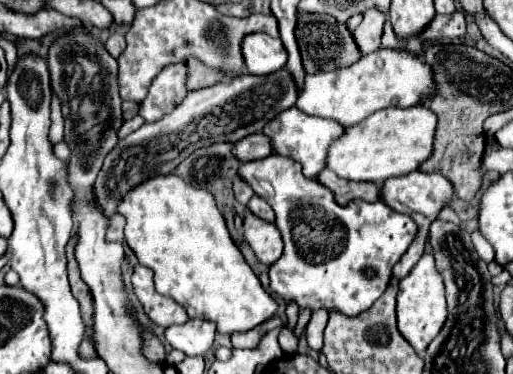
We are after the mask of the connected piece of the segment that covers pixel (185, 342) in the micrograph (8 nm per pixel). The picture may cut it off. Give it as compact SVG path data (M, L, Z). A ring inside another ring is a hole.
M191 319L183 325L171 325L165 331L167 341L173 345L173 349L183 351L185 355L205 355L215 341L217 325L213 321L205 319Z

